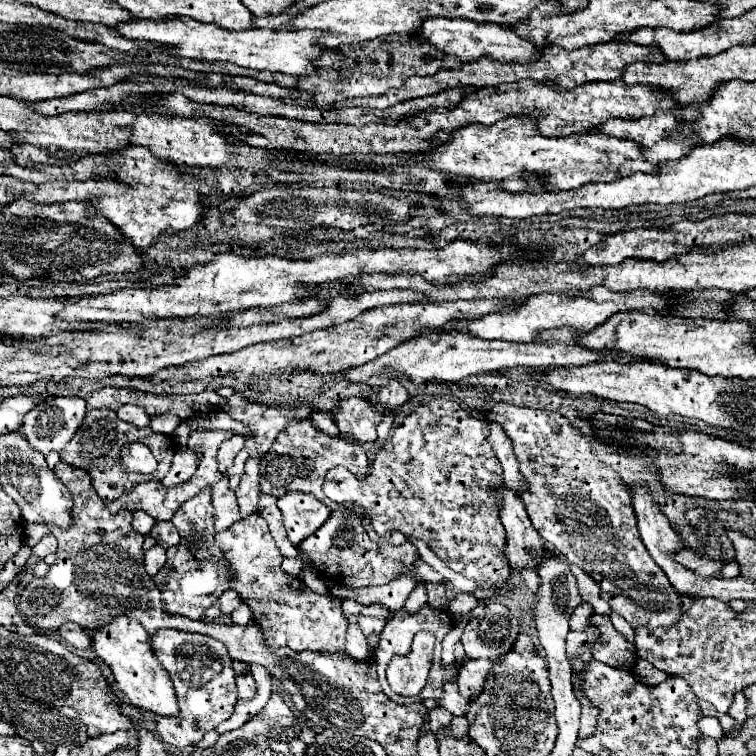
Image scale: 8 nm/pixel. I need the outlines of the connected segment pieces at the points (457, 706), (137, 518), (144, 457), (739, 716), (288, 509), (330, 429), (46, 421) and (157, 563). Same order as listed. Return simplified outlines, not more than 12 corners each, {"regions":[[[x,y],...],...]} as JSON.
{"regions":[[[456,678],[446,682],[438,702],[454,716],[464,716],[470,700],[458,692]],[[142,510],[134,512],[132,528],[148,536],[156,520]],[[144,444],[122,448],[130,472],[152,474],[156,458]],[[736,692],[728,714],[736,722],[744,722],[746,702],[744,692]],[[288,492],[278,500],[290,542],[300,546],[330,516],[318,498]],[[312,412],[312,420],[320,430],[340,434],[334,424],[326,412]],[[50,396],[24,416],[22,432],[48,456],[62,452],[86,416],[78,396]],[[150,548],[144,558],[148,576],[160,572],[166,562],[164,548]]]}

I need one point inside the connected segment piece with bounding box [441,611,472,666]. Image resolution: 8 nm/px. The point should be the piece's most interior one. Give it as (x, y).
(453, 636)

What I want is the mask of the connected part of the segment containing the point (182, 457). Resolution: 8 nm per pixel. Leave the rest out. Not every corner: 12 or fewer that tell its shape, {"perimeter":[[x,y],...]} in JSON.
{"perimeter":[[188,448],[174,454],[172,468],[162,484],[186,482],[198,466],[198,456]]}

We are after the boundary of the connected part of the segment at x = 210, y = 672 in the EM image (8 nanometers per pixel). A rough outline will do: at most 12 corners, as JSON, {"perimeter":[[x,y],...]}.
{"perimeter":[[194,632],[150,636],[174,684],[178,718],[156,732],[194,746],[228,720],[236,696],[222,642]]}

